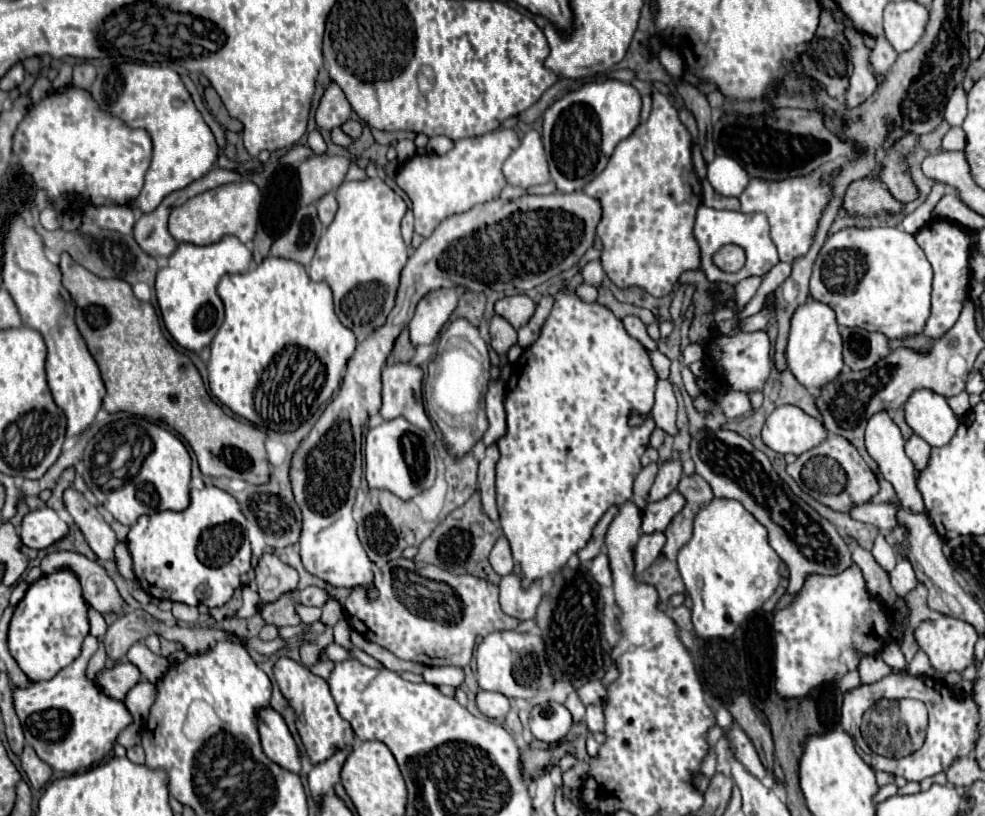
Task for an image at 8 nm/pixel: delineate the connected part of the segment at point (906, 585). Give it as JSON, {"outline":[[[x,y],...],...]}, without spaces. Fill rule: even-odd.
{"outline":[[[902,557],[896,567],[888,573],[890,583],[898,597],[903,597],[918,585],[914,569],[906,557]]]}

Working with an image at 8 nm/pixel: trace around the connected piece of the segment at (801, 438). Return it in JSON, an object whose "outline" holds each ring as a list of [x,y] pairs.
{"outline":[[[782,405],[770,413],[764,423],[762,439],[776,453],[806,453],[828,437],[824,423],[806,415],[796,405]]]}

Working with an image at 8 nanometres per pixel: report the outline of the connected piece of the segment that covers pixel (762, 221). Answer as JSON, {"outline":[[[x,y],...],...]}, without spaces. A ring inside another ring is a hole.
{"outline":[[[700,205],[698,215],[696,215],[696,223],[694,223],[694,237],[696,237],[696,241],[700,245],[700,251],[702,251],[702,271],[706,273],[706,279],[712,285],[728,283],[728,285],[736,287],[742,279],[752,277],[752,275],[764,277],[774,265],[778,265],[776,245],[770,239],[768,219],[762,213],[746,215],[746,213],[740,213],[740,211],[716,211],[716,209],[710,209],[706,205]],[[728,243],[734,243],[734,245],[742,247],[744,253],[746,253],[746,263],[738,273],[724,273],[712,263],[712,255],[722,245],[728,245]]]}

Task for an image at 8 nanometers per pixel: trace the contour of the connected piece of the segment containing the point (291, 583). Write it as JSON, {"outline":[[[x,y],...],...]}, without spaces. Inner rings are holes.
{"outline":[[[264,553],[256,565],[256,583],[262,603],[272,603],[280,595],[296,591],[298,573],[290,565],[282,563],[278,555]]]}

